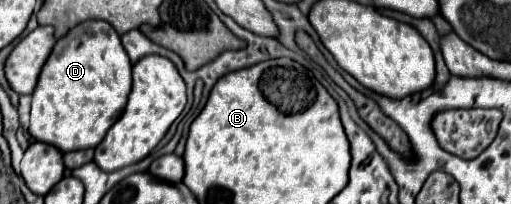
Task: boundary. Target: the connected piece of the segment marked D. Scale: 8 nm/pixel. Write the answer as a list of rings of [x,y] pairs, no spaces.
[[[83,21],[73,27],[65,39],[61,39],[53,55],[47,59],[31,101],[31,125],[29,133],[43,143],[55,145],[59,151],[91,149],[101,143],[109,127],[121,117],[127,95],[131,91],[131,61],[121,45],[117,31],[107,21]]]

